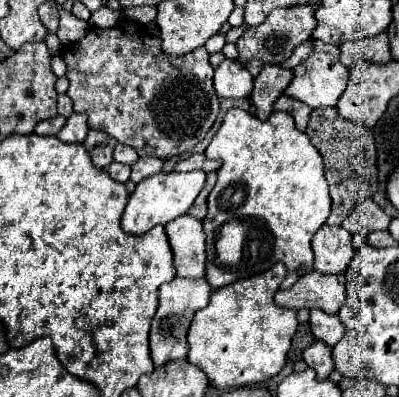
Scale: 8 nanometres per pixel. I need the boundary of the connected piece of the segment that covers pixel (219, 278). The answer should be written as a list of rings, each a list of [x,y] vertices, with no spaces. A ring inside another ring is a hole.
[[[242,109],[226,111],[220,129],[204,153],[208,159],[222,161],[218,181],[208,197],[208,215],[202,221],[208,249],[206,281],[210,287],[218,289],[242,277],[262,273],[278,261],[288,269],[280,289],[294,285],[298,277],[312,269],[314,255],[310,241],[330,215],[330,195],[320,153],[310,145],[306,133],[296,129],[290,113],[274,111],[270,119],[260,121]],[[242,217],[256,217],[262,221],[262,227],[258,227],[258,263],[250,263],[248,273],[236,273],[234,269],[218,265],[214,253],[220,227]]]

